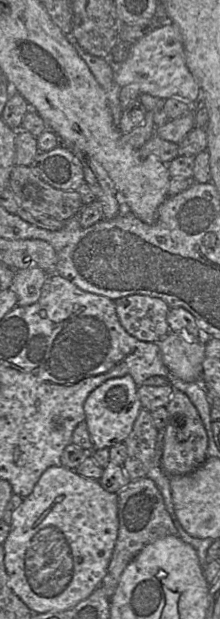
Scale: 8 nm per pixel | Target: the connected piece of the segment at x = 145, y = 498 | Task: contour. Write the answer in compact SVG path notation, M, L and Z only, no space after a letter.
M144 477L129 483L118 493L118 536L114 546L107 573L102 581L106 595L111 598L114 594L126 566L137 554L152 542L177 534L172 518L166 510L160 490L153 480Z

